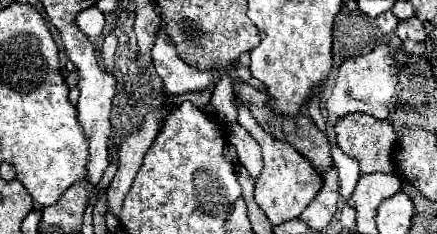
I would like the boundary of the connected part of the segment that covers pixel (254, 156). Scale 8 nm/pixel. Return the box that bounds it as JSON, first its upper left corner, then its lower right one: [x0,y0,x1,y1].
[228,123,262,179]

